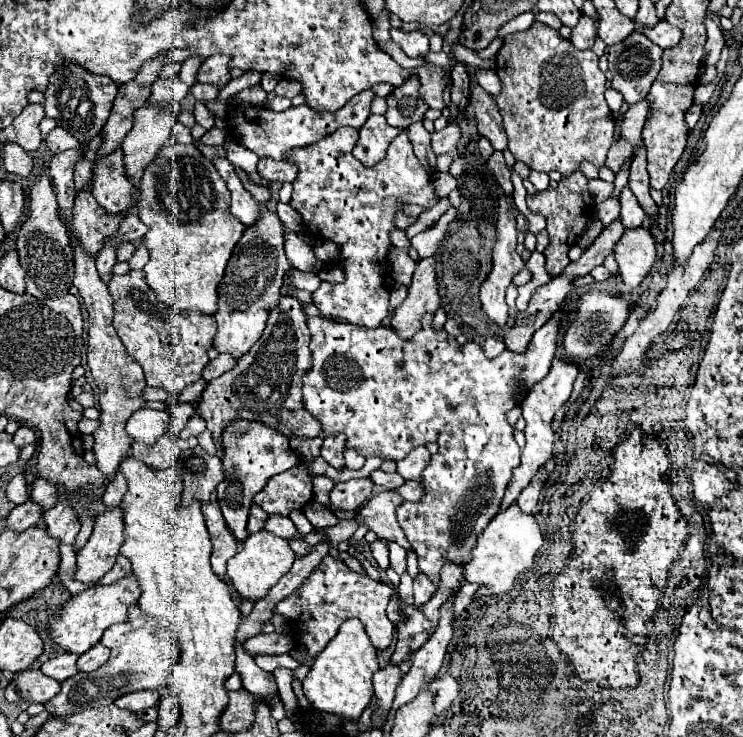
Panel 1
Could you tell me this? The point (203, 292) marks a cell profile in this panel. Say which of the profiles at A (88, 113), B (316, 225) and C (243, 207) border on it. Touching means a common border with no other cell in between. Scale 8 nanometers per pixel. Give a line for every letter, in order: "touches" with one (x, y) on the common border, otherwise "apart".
A: apart
B: apart
C: touches (230, 195)

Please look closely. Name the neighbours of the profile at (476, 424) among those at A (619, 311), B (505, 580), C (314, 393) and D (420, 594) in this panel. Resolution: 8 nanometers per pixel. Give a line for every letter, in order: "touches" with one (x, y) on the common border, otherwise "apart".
A: touches (565, 319)
B: touches (477, 538)
C: touches (459, 395)
D: touches (429, 579)

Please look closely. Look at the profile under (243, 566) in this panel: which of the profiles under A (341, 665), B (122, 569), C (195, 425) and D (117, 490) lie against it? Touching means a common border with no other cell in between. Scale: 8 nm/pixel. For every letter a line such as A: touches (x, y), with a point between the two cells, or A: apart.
A: apart
B: apart
C: apart
D: apart

